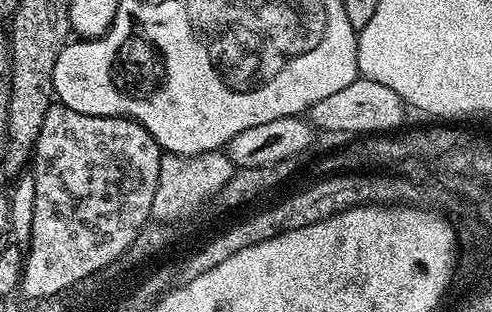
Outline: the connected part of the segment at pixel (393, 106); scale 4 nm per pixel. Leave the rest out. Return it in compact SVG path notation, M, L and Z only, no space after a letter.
M359 78L348 82L348 86L344 86L344 90L337 94L320 98L320 102L308 109L308 119L319 133L390 134L405 125L402 123L406 120L406 112L408 113L408 105L400 98L400 94L396 94L396 90L391 90L380 82Z

